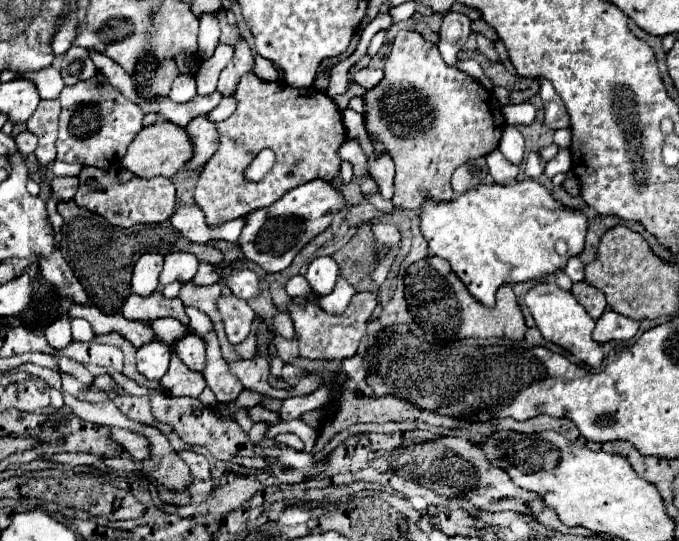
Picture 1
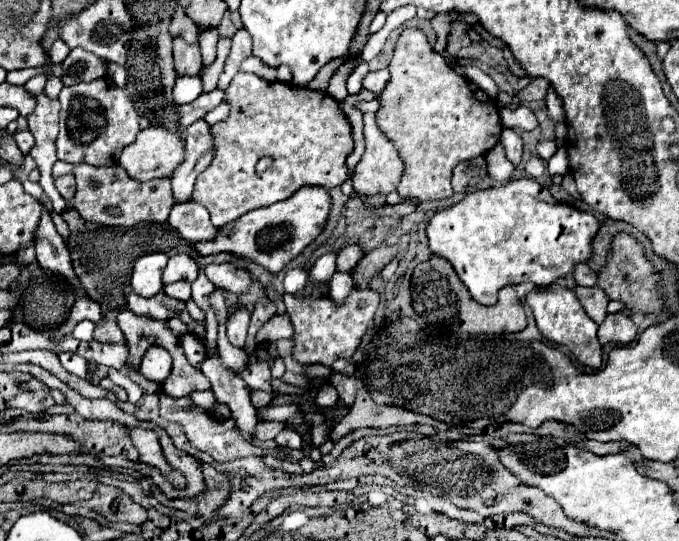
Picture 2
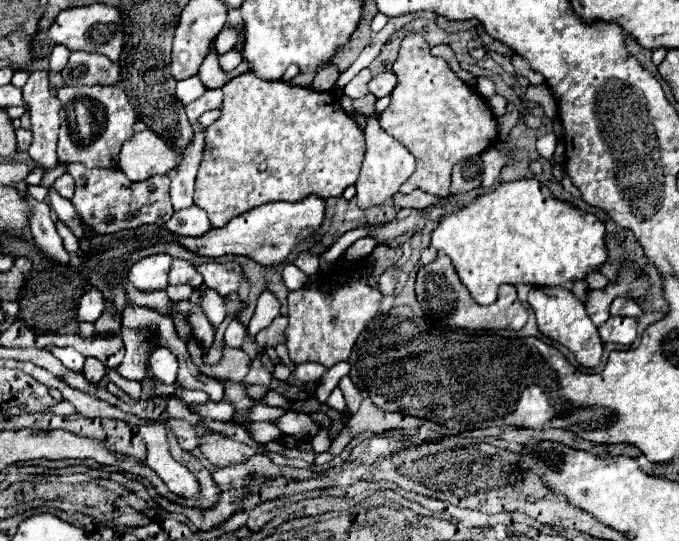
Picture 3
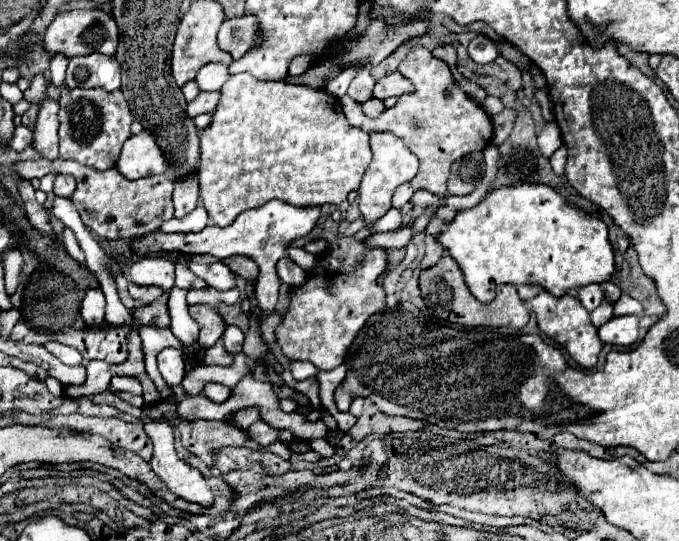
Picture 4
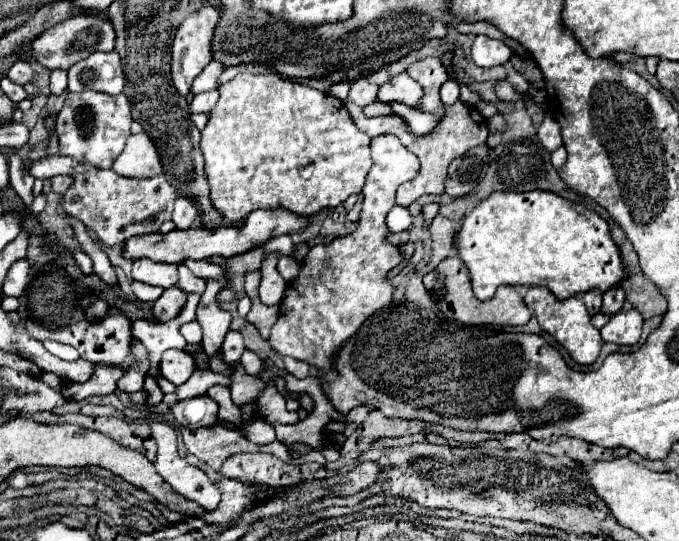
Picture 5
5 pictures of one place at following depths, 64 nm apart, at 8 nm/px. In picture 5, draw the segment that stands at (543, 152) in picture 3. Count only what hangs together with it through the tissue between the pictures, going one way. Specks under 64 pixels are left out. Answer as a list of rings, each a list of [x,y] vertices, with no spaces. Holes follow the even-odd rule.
[[[550,114],[544,116],[544,122],[542,122],[540,128],[538,128],[538,136],[540,136],[540,142],[544,144],[544,148],[548,148],[550,152],[562,146],[560,124],[558,124]]]

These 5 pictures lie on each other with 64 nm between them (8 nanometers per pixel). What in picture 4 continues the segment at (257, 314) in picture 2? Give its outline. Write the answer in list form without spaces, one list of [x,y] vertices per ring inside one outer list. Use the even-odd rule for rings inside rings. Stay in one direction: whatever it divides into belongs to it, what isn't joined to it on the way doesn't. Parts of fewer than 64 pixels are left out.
[[[270,200],[268,204],[260,208],[246,210],[240,214],[234,224],[220,228],[220,226],[206,226],[202,232],[188,232],[188,234],[164,234],[164,232],[152,232],[142,238],[130,240],[130,250],[138,256],[156,256],[156,254],[168,254],[178,252],[184,256],[194,254],[208,254],[216,258],[228,258],[234,254],[250,256],[260,266],[260,276],[256,282],[256,298],[260,308],[268,314],[274,310],[280,290],[280,278],[276,274],[276,262],[286,256],[286,246],[300,236],[306,236],[318,222],[320,208],[292,208],[290,204],[284,204],[280,200]]]

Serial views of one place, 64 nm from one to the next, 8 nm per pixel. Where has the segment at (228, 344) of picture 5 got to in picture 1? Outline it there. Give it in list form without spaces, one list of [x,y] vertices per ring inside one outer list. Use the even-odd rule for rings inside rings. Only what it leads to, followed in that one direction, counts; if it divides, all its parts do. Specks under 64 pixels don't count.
[[[220,296],[218,308],[224,318],[226,336],[230,344],[242,344],[250,332],[250,324],[254,320],[254,310],[248,306],[246,300],[240,300],[236,296]]]

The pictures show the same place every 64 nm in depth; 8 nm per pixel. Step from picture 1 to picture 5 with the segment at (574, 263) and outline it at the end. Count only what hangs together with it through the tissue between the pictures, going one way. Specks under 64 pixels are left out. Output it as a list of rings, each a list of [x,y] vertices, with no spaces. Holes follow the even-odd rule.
[[[614,288],[614,290],[608,290],[604,294],[604,304],[602,304],[602,310],[604,314],[616,314],[622,310],[622,304],[626,302],[626,296],[624,296],[624,290],[622,288]]]

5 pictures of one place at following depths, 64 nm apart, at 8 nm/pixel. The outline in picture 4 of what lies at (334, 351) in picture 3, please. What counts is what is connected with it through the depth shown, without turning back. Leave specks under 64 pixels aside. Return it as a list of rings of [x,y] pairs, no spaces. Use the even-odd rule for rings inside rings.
[[[354,236],[338,238],[328,244],[328,250],[316,258],[314,268],[306,274],[306,282],[290,290],[290,306],[282,316],[282,322],[276,326],[276,344],[290,360],[306,360],[312,362],[320,370],[332,370],[344,362],[344,354],[352,344],[358,330],[366,324],[366,320],[384,310],[386,292],[378,284],[378,278],[388,270],[388,254],[384,248],[366,246],[364,240],[356,240]]]

